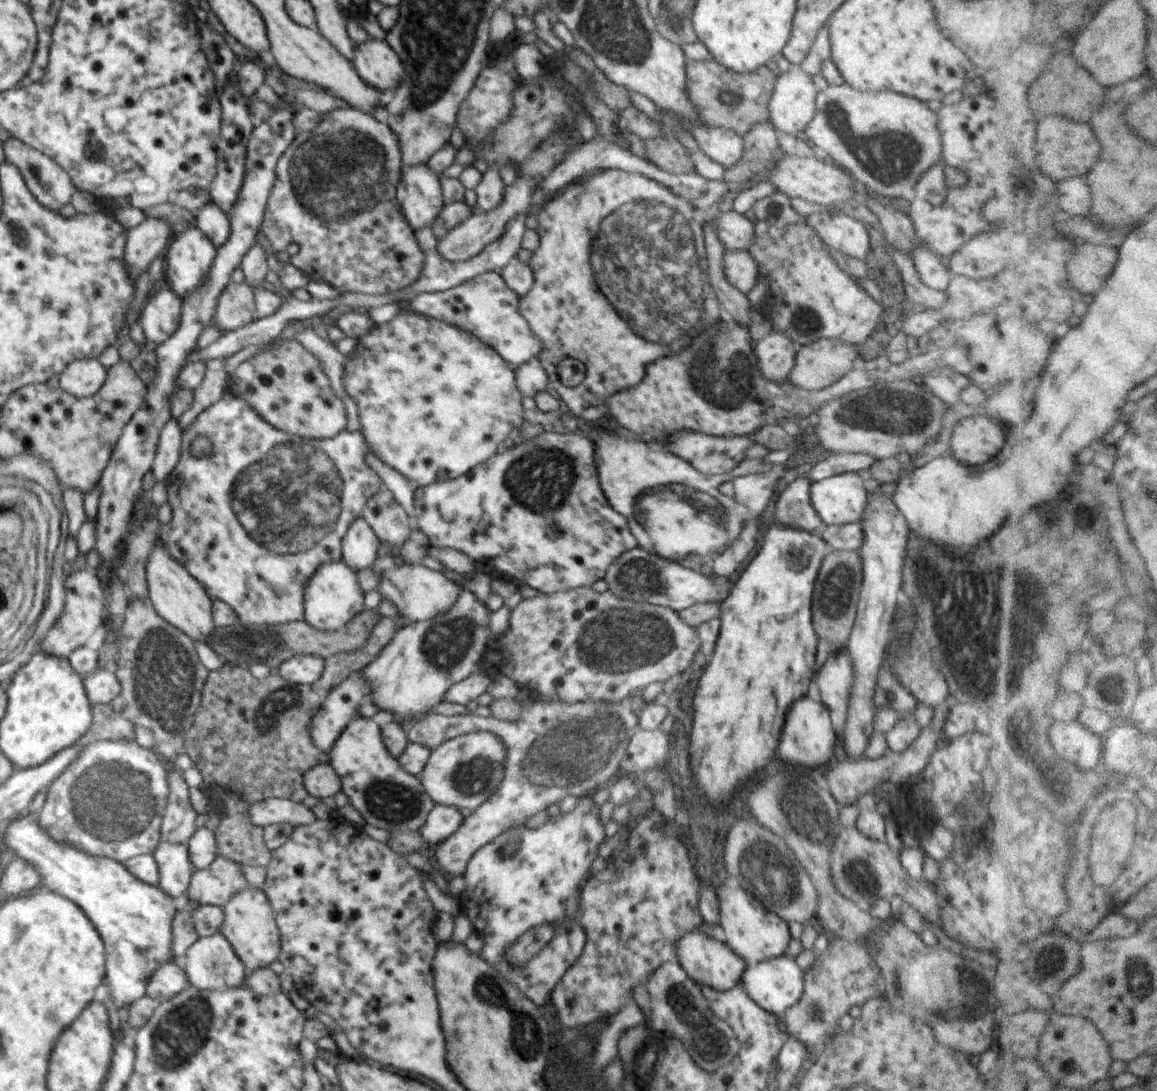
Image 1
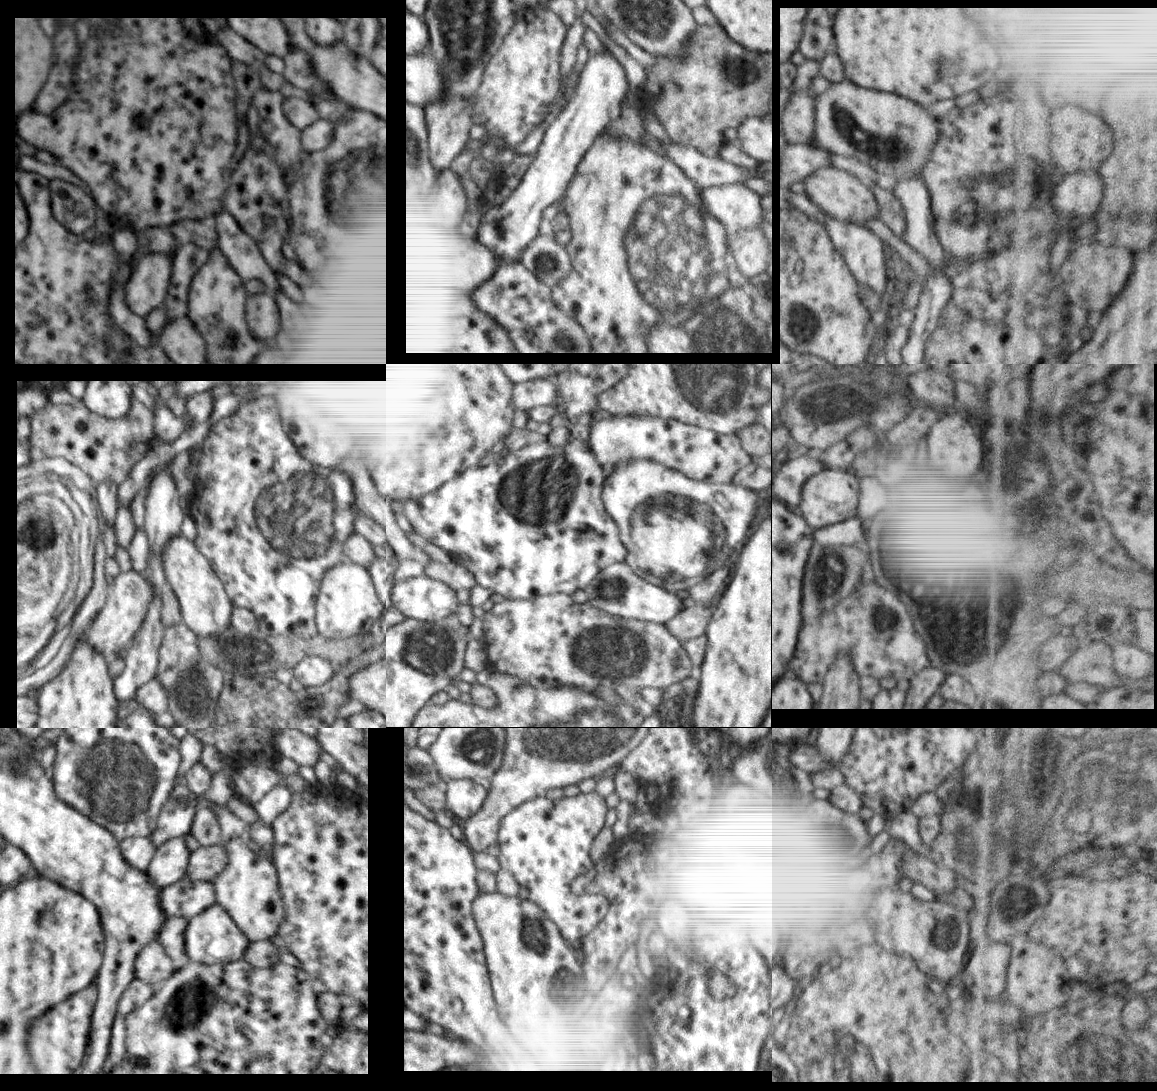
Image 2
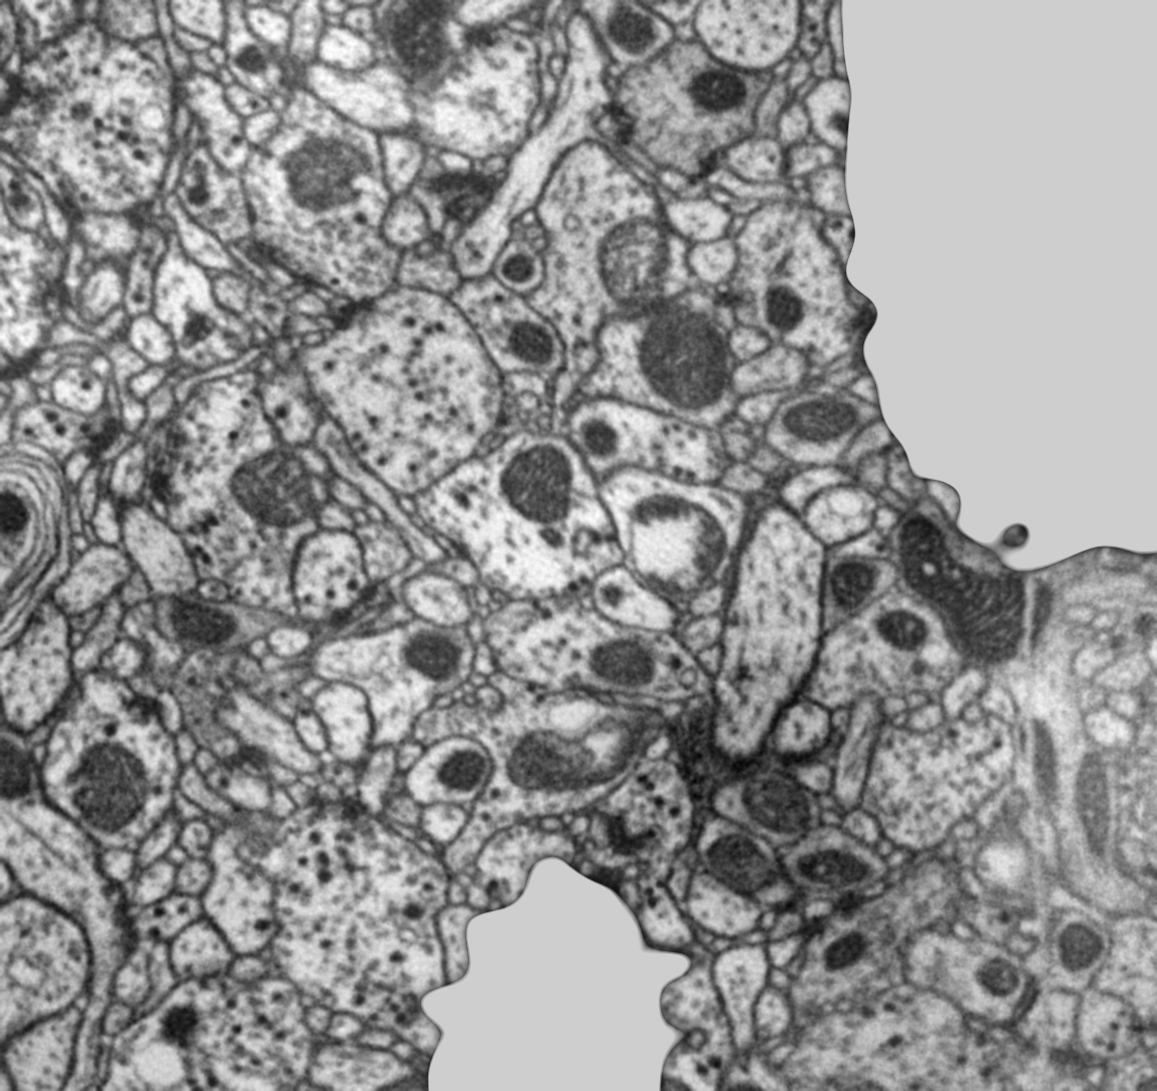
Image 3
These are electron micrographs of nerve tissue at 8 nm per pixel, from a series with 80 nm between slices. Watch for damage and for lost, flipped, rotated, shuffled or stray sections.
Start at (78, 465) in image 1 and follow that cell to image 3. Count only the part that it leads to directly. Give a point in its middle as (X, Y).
(47, 425)

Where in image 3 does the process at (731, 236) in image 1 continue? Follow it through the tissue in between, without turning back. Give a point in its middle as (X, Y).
(698, 219)

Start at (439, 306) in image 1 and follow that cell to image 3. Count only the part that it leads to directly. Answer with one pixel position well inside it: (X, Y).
(517, 339)

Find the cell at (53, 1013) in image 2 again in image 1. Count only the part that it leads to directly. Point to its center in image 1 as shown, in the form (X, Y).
(82, 1059)

